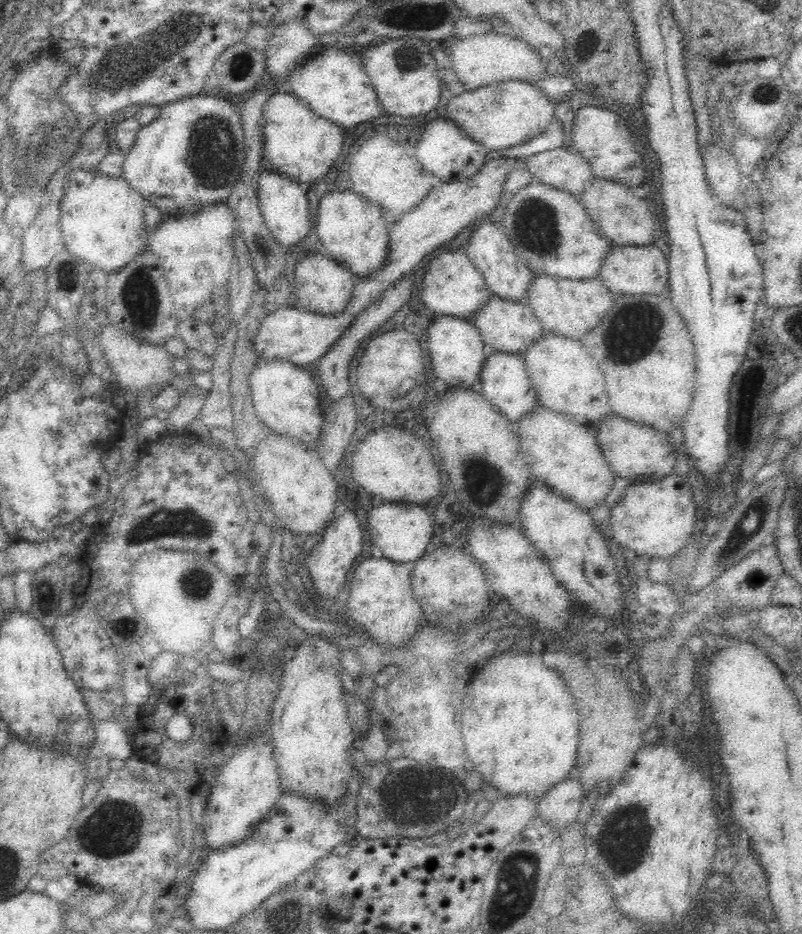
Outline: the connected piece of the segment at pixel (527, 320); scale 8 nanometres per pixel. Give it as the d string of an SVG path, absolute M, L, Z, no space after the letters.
M493 293L486 304L478 312L474 312L471 322L476 326L482 341L484 341L487 348L484 351L486 356L497 351L508 354L516 353L522 356L526 352L526 348L543 334L542 323L524 301L505 300Z

